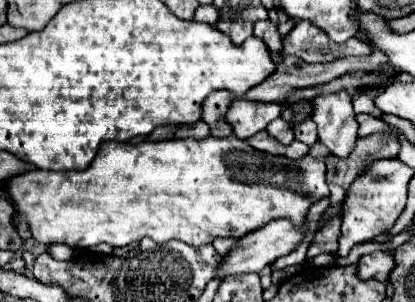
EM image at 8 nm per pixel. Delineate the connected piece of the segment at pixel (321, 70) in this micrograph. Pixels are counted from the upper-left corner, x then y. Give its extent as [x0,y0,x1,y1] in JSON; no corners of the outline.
[231,48,389,102]

